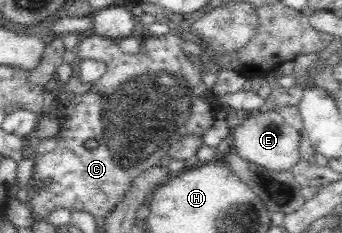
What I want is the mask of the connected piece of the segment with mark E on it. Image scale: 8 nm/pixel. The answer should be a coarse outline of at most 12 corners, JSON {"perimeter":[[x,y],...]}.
{"perimeter":[[267,109],[242,115],[229,142],[243,159],[287,171],[299,131]]}

